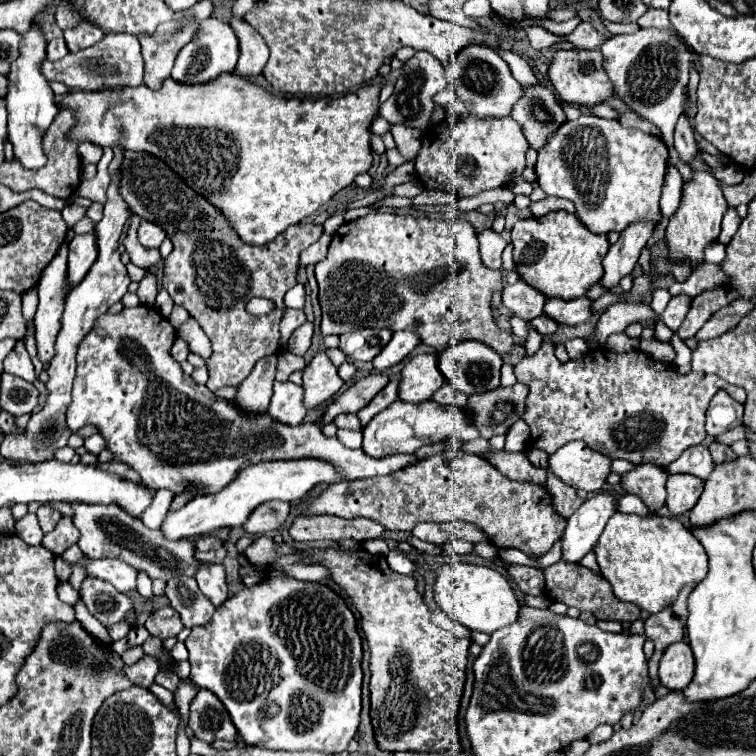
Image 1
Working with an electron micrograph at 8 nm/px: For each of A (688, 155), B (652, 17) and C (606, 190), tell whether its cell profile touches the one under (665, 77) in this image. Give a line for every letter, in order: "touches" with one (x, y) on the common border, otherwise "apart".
A: touches (674, 129)
B: touches (656, 27)
C: touches (665, 143)

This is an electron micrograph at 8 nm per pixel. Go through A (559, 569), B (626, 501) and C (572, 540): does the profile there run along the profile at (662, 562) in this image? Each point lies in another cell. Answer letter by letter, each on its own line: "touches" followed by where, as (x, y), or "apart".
A: touches (615, 594)
B: touches (635, 513)
C: touches (602, 531)

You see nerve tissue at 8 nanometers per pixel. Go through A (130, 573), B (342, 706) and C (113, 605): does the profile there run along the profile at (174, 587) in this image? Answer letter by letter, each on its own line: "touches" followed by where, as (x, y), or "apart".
A: apart
B: touches (206, 623)
C: apart

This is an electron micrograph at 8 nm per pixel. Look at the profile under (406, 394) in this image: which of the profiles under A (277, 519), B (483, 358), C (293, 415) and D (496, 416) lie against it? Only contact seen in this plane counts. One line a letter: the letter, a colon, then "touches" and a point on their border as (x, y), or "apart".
A: apart
B: touches (439, 367)
C: apart
D: apart

